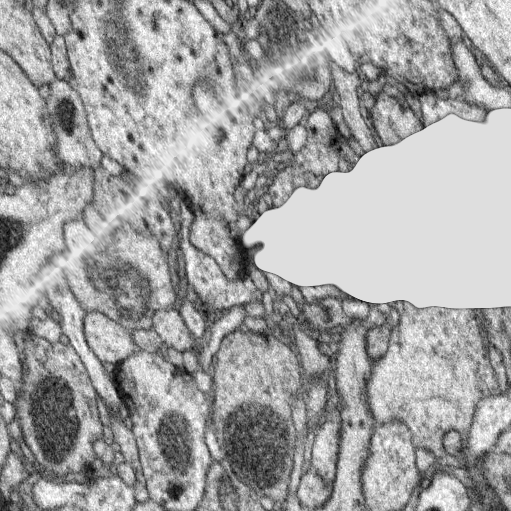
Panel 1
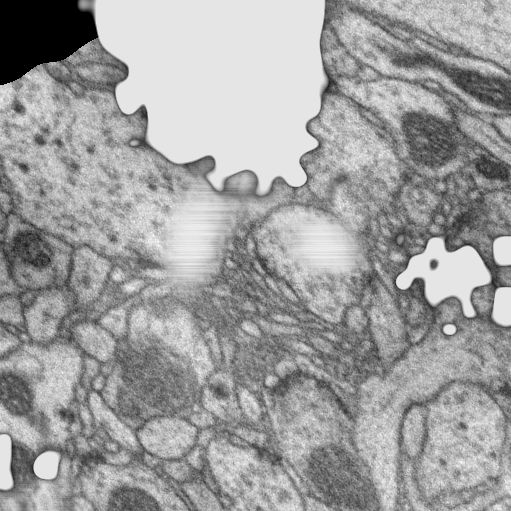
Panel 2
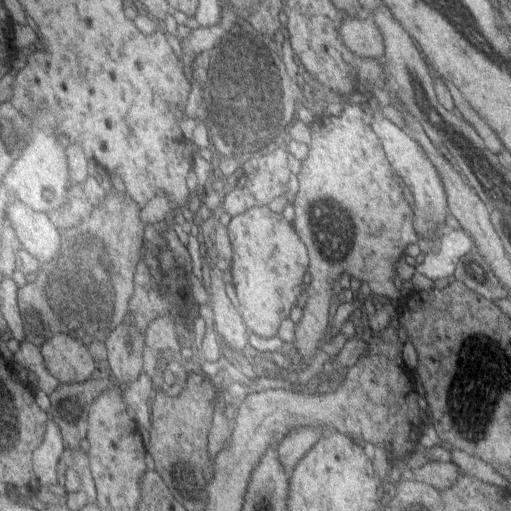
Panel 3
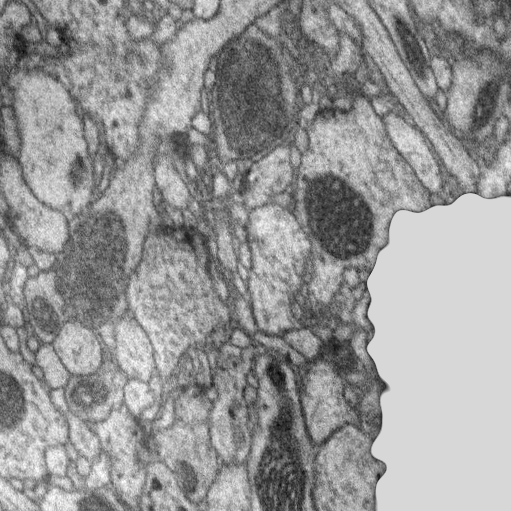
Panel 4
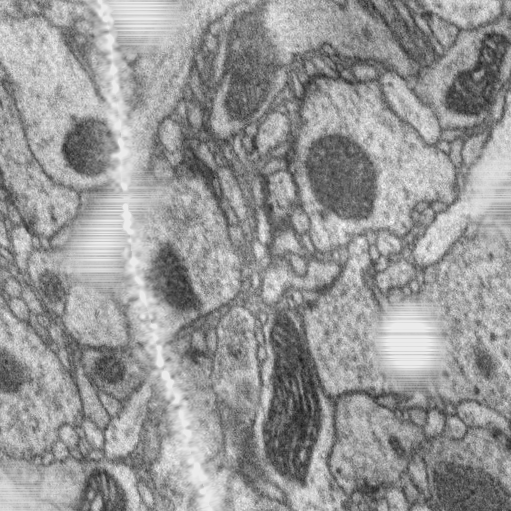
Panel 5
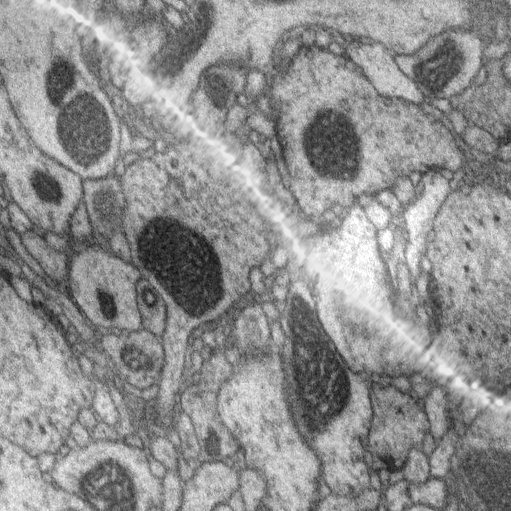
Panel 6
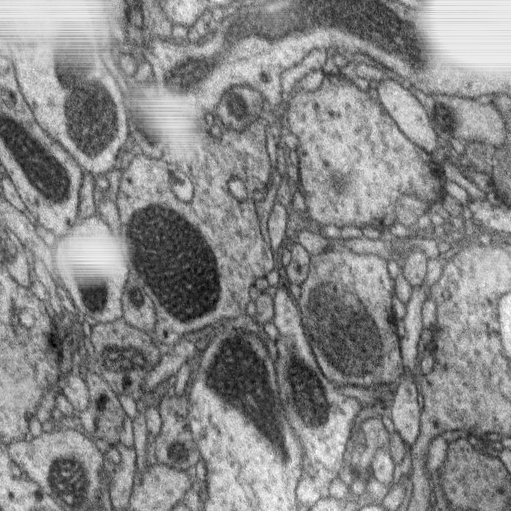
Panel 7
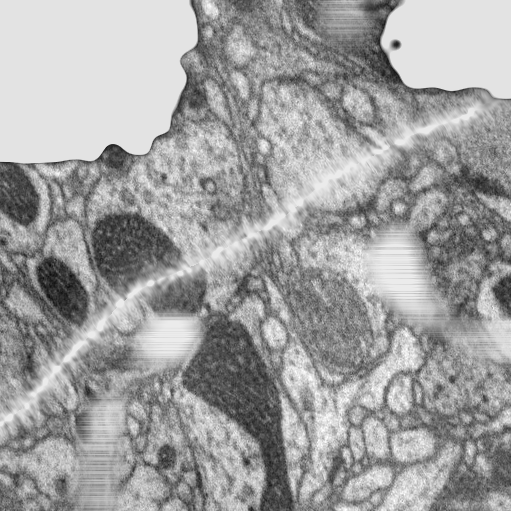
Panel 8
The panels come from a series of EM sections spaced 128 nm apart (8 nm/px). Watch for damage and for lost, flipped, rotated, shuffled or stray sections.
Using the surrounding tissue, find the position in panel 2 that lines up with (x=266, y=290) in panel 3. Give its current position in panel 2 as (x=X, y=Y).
(x=313, y=280)

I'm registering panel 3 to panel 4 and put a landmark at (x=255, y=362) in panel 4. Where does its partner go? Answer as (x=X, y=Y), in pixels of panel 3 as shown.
(x=238, y=367)

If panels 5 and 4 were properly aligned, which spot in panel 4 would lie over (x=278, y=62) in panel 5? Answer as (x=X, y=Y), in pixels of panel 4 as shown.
(x=267, y=97)

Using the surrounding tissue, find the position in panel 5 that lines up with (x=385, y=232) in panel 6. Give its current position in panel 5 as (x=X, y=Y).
(x=380, y=262)

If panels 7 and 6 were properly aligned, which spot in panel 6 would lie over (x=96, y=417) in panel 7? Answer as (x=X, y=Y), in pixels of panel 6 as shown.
(x=115, y=421)

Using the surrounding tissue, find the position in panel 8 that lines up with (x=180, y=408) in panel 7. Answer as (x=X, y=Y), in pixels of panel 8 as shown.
(x=180, y=410)

